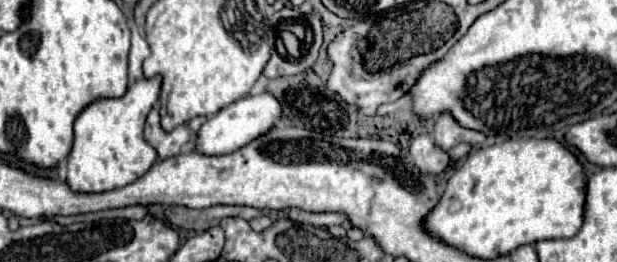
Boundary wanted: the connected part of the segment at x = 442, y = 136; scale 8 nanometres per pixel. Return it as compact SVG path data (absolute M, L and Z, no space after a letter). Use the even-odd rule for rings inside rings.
M441 112L435 120L435 132L433 132L435 142L443 148L443 150L451 150L455 144L459 142L467 142L471 146L483 144L485 142L485 134L477 132L477 130L469 130L463 128L453 116L451 112Z

